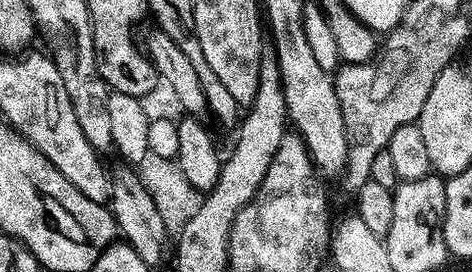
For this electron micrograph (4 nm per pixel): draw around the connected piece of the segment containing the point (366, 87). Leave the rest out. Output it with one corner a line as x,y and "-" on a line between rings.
346,64
338,70
334,78
334,87
344,116
346,138
350,141
350,155
346,161
344,181
351,192
357,192
364,188
366,182
371,181
372,164
380,152
390,149
392,136
396,136
400,128
417,123
420,113
414,110
414,98
410,98
410,90
414,90
414,78
410,78
410,74
406,74
406,78
382,78
382,70
360,70
357,66

